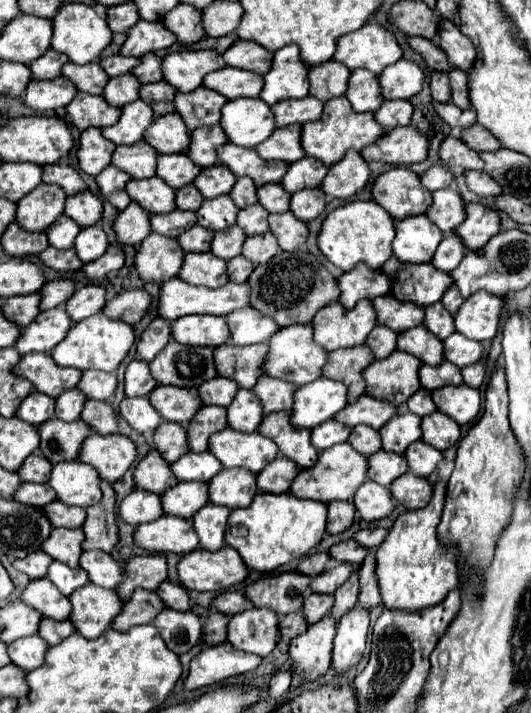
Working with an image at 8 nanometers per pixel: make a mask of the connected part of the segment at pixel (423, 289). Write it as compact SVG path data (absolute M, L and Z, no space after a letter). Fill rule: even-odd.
M398 258L386 260L380 268L394 280L390 296L396 300L410 300L418 306L434 304L442 298L444 290L450 286L452 278L446 272L436 270L432 264L404 264ZM408 288L408 290L406 290ZM408 292L408 294L406 294Z

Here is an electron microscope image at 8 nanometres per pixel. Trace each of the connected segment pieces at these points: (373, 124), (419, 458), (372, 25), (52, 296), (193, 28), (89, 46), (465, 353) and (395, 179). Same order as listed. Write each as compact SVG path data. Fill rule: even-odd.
M340 96L340 98L332 98L324 104L324 112L322 112L320 120L306 122L302 126L300 142L302 142L302 150L306 152L306 156L314 156L322 164L332 166L344 158L346 150L360 152L364 146L376 142L382 134L384 134L384 128L380 128L380 124L374 120L374 116L370 112L366 112L366 114L354 112L350 102L344 96Z
M416 440L414 444L410 444L404 452L406 456L406 462L408 462L408 470L414 472L416 476L430 476L438 462L442 460L442 452L436 450L434 446L430 444L424 444L422 440Z
M374 20L362 26L360 30L342 36L334 52L334 60L344 64L348 70L366 68L376 76L400 58L402 48L398 46L394 34L384 30Z
M52 280L52 282L46 282L40 290L40 312L44 310L50 310L50 308L56 308L56 306L62 306L70 296L74 294L74 282L72 280Z
M178 4L178 8L172 8L162 18L162 24L166 24L166 28L170 28L170 32L174 32L174 36L180 44L188 46L188 44L194 44L206 36L202 32L200 14L202 14L202 10L198 10L198 8Z
M62 4L62 8L52 18L54 32L50 40L50 48L56 52L62 52L68 56L74 64L88 64L96 62L100 58L100 52L110 44L112 32L108 30L106 18L100 16L92 6L88 4Z
M454 332L446 340L442 340L442 344L444 344L444 358L450 360L452 364L456 364L458 368L478 362L482 356L482 350L484 350L480 342L470 340L458 332Z
M390 168L372 184L372 198L394 218L424 214L432 194L422 188L418 174L408 168Z

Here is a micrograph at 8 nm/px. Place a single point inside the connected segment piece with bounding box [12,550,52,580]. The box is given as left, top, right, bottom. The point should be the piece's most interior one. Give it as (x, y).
(35, 565)

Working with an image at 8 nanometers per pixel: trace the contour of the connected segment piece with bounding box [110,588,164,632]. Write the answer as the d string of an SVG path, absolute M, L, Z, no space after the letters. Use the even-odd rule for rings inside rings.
M138 588L138 592L134 592L134 596L128 602L124 602L122 612L114 616L114 624L110 624L110 628L126 632L126 628L130 626L150 624L162 608L164 604L154 592L146 592Z

